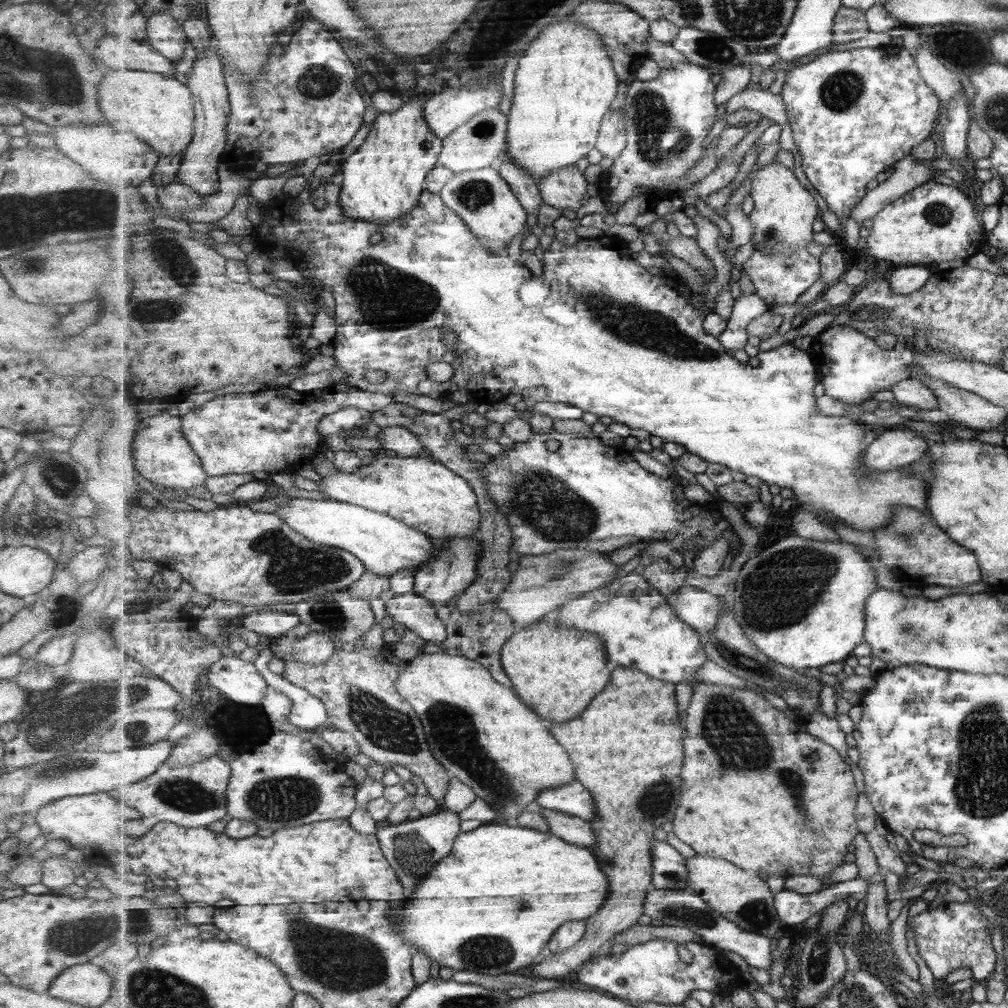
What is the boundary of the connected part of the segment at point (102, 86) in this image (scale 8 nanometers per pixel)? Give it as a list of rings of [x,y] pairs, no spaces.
[[[133,69],[103,73],[97,83],[97,105],[105,123],[116,131],[129,131],[151,145],[160,156],[179,154],[195,138],[196,114],[190,87],[171,75]]]

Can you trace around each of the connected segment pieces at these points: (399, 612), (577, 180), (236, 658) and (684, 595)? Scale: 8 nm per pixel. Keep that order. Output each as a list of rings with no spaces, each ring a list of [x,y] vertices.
[[[415,592],[403,596],[394,595],[386,602],[386,612],[394,622],[400,622],[417,633],[423,640],[441,645],[447,640],[445,621],[437,616],[431,602]]]
[[[576,165],[551,171],[537,180],[537,183],[545,203],[559,210],[566,208],[575,212],[584,204],[583,199],[589,198],[587,186],[590,182],[585,172]]]
[[[239,653],[214,662],[207,677],[211,688],[218,689],[223,698],[235,703],[255,706],[267,694],[265,677],[254,662],[243,660]]]
[[[685,585],[676,594],[666,596],[679,618],[698,630],[701,635],[709,634],[723,614],[723,602],[715,594]]]

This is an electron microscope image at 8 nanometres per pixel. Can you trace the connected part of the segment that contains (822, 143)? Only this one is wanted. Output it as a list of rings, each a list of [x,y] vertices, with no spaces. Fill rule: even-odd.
[[[887,45],[877,48],[857,48],[855,50],[847,50],[844,52],[832,51],[811,60],[801,66],[796,66],[790,70],[785,78],[785,84],[781,90],[781,96],[787,103],[787,111],[789,112],[789,123],[793,130],[793,139],[798,148],[798,152],[802,157],[802,168],[807,176],[810,184],[817,190],[822,199],[827,201],[829,208],[840,220],[841,226],[844,228],[845,221],[851,217],[851,210],[863,200],[868,193],[867,184],[871,180],[875,180],[881,172],[891,170],[899,161],[906,156],[910,156],[913,148],[917,144],[921,144],[923,140],[927,140],[929,136],[933,136],[935,123],[939,118],[939,110],[941,110],[941,102],[939,102],[938,94],[926,83],[922,76],[915,57],[907,48],[896,45]]]

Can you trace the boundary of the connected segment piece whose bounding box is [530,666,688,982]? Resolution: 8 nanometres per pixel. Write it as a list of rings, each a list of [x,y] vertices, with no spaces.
[[[617,666],[613,672],[611,686],[598,694],[595,702],[587,708],[587,714],[581,714],[577,720],[563,722],[563,724],[548,723],[550,732],[559,743],[567,748],[573,762],[579,770],[579,782],[583,782],[591,794],[595,794],[595,806],[598,807],[597,817],[593,824],[597,843],[591,846],[595,856],[602,863],[607,878],[611,882],[610,896],[607,904],[595,916],[586,921],[587,931],[582,940],[564,952],[555,952],[549,956],[543,952],[538,962],[535,962],[530,978],[535,980],[554,980],[563,982],[571,971],[578,972],[579,968],[589,961],[595,952],[613,940],[614,936],[637,925],[637,920],[645,914],[645,898],[651,890],[655,890],[654,881],[654,846],[655,828],[661,827],[663,822],[675,818],[679,805],[682,804],[683,794],[683,738],[688,734],[685,718],[677,716],[677,698],[675,685],[671,682],[653,678],[645,671],[629,666]]]

